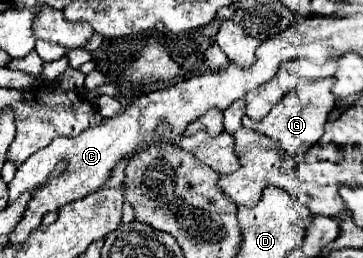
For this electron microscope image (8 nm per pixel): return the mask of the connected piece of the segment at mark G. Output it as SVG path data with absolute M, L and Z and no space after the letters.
M334 78L298 84L268 112L268 116L264 120L252 122L244 116L242 126L276 140L280 156L284 156L284 158L306 154L310 148L314 148L320 142L320 136L324 134L324 124L328 120L328 114L334 108L336 98L332 96L332 82L334 82Z

